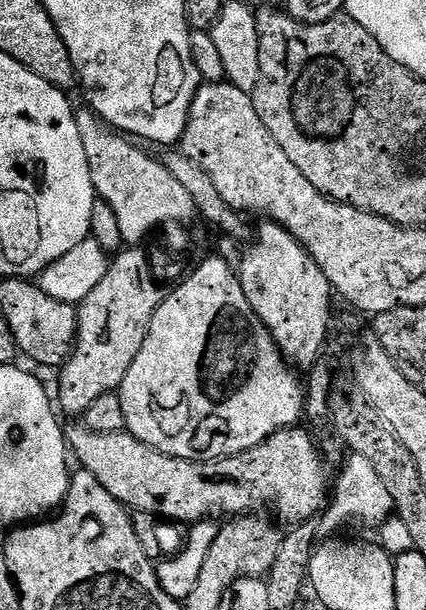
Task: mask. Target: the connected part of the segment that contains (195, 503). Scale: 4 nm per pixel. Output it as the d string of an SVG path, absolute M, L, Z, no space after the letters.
M72 422L72 425L67 425L67 427L64 428L64 443L68 446L68 451L71 453L71 455L74 457L75 463L76 460L81 469L83 471L89 472L90 474L94 474L94 478L98 478L98 482L102 482L102 486L106 486L106 490L110 490L110 494L114 494L114 498L118 498L118 502L122 502L125 506L125 508L131 510L133 513L135 512L145 512L146 514L154 515L157 518L163 518L165 520L181 520L182 523L185 524L185 526L191 526L197 522L208 522L211 521L211 516L228 516L224 518L240 518L243 517L245 514L252 514L252 513L244 513L244 512L252 512L255 510L255 508L260 508L263 506L263 504L272 504L272 508L274 511L277 512L278 515L281 516L282 519L285 520L286 523L288 523L288 526L297 526L301 524L306 524L312 521L315 521L317 517L321 515L322 512L324 512L326 505L329 503L330 500L330 485L333 483L334 476L333 473L328 473L328 464L324 460L320 460L320 448L318 445L315 444L314 441L312 441L312 436L308 432L303 432L303 427L297 426L295 428L284 428L281 432L276 432L275 435L272 436L272 439L268 440L266 443L260 445L258 448L251 448L249 452L243 452L240 456L228 456L225 460L210 460L210 461L203 461L203 460L183 460L182 458L174 458L170 454L162 454L159 452L156 448L151 448L150 446L146 446L146 442L142 442L138 438L134 438L129 434L128 431L118 432L118 433L96 433L94 430L87 427L87 425L84 422Z

